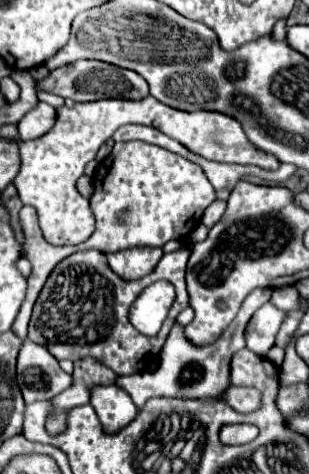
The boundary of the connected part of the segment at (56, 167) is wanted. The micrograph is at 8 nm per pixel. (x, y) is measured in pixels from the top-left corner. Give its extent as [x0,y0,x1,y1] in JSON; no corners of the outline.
[16,96,280,244]

